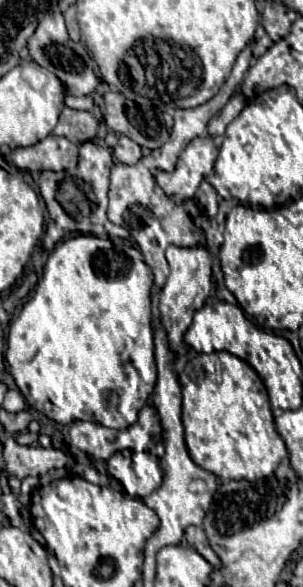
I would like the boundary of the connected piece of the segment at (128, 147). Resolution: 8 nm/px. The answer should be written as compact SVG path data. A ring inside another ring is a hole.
M119 136L119 142L113 148L113 154L123 164L135 164L141 158L141 148L127 136Z

